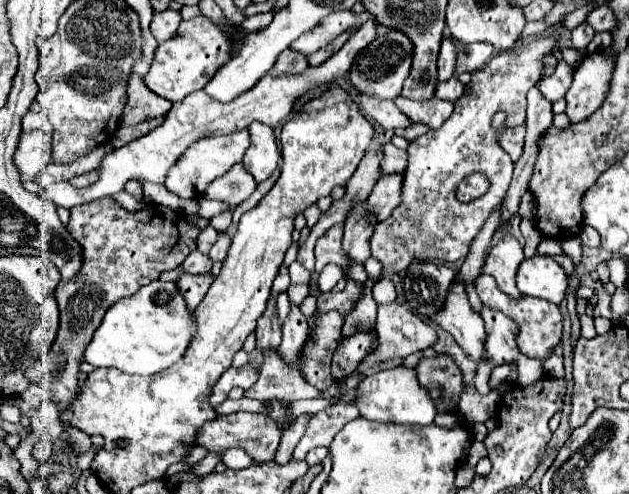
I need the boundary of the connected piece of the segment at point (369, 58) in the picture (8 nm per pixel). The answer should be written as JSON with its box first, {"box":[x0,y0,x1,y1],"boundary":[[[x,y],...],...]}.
{"box":[348,30,412,100],"boundary":[[[388,30],[382,36],[376,36],[360,54],[354,58],[352,68],[348,72],[350,84],[372,98],[380,100],[394,100],[402,92],[402,82],[410,74],[410,64],[412,64],[412,44],[410,40],[396,30]]]}

